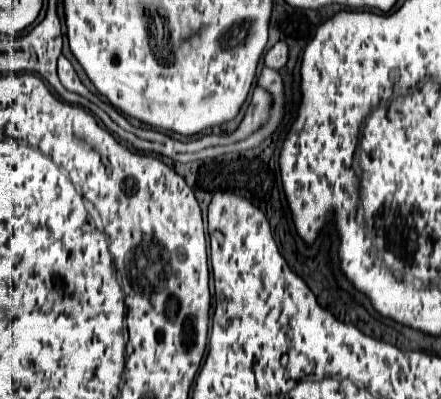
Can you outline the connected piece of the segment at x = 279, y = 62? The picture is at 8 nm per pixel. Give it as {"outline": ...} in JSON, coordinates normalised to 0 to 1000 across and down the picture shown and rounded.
{"outline":[[[628,105],[596,140],[596,160],[619,175],[637,175],[646,165],[646,155],[651,155],[651,110],[646,105]]]}

